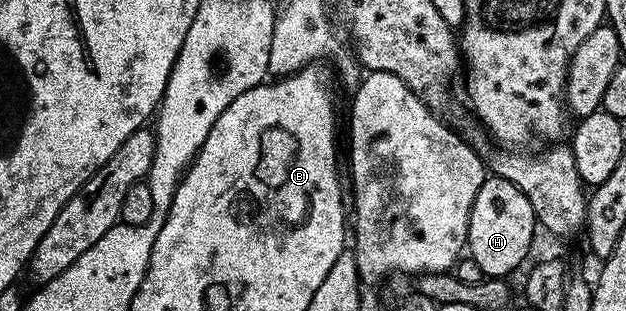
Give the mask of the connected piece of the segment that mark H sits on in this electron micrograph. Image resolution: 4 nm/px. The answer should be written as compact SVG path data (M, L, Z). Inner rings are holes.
M493 175L485 176L472 204L468 220L467 252L482 267L485 278L507 278L528 257L532 236L538 232L534 209L526 194L512 182Z

